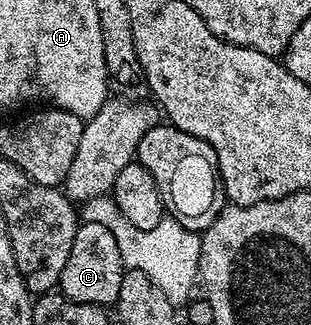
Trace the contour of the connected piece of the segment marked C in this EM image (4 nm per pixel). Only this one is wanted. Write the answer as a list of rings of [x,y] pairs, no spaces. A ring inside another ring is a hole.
[[[80,224],[76,227],[74,248],[70,248],[66,268],[62,268],[58,290],[78,304],[108,308],[118,300],[125,273],[126,267],[118,252],[118,240],[114,240],[114,232],[95,224]]]

